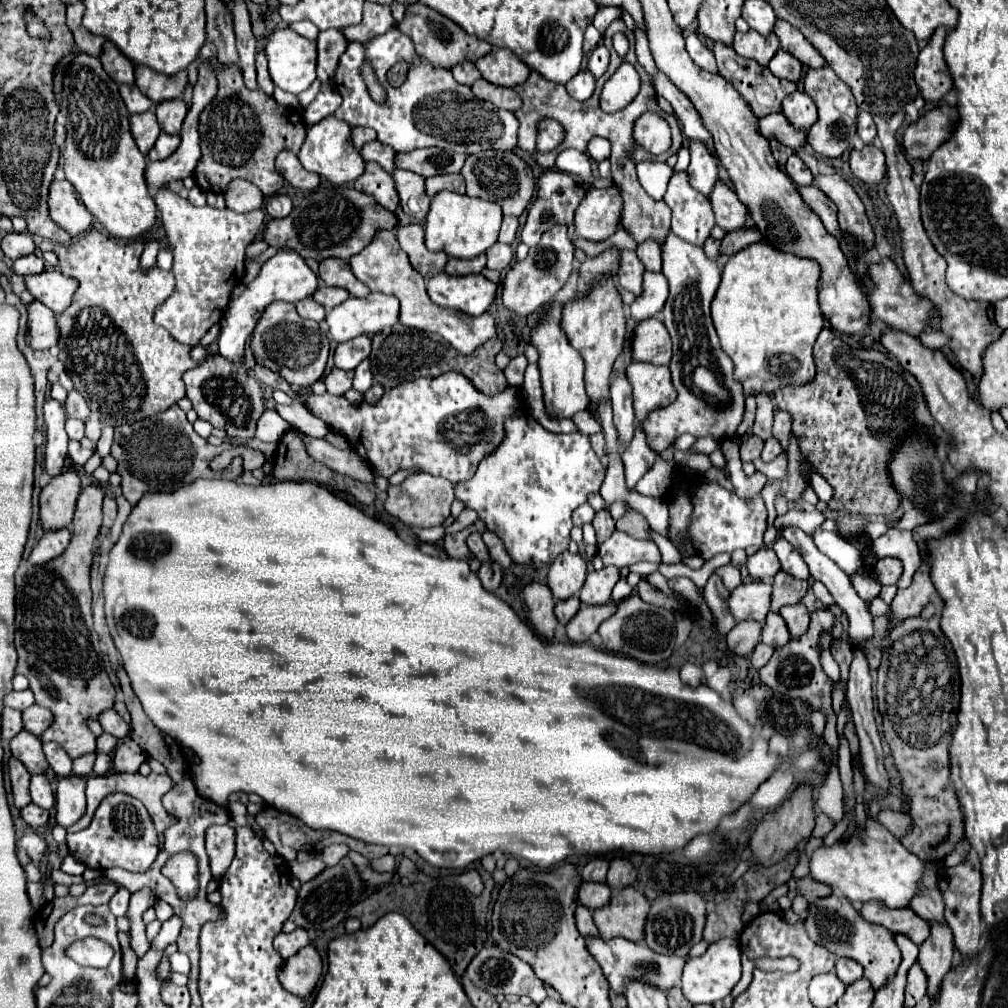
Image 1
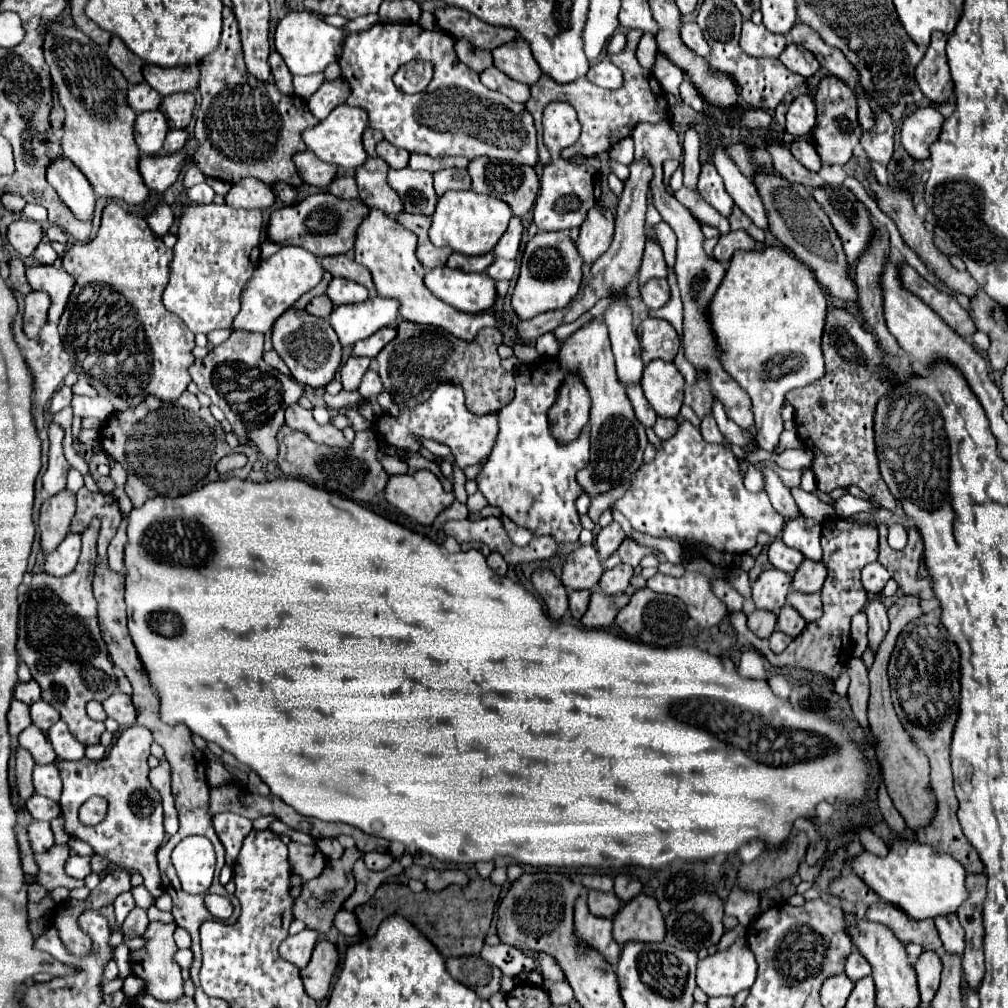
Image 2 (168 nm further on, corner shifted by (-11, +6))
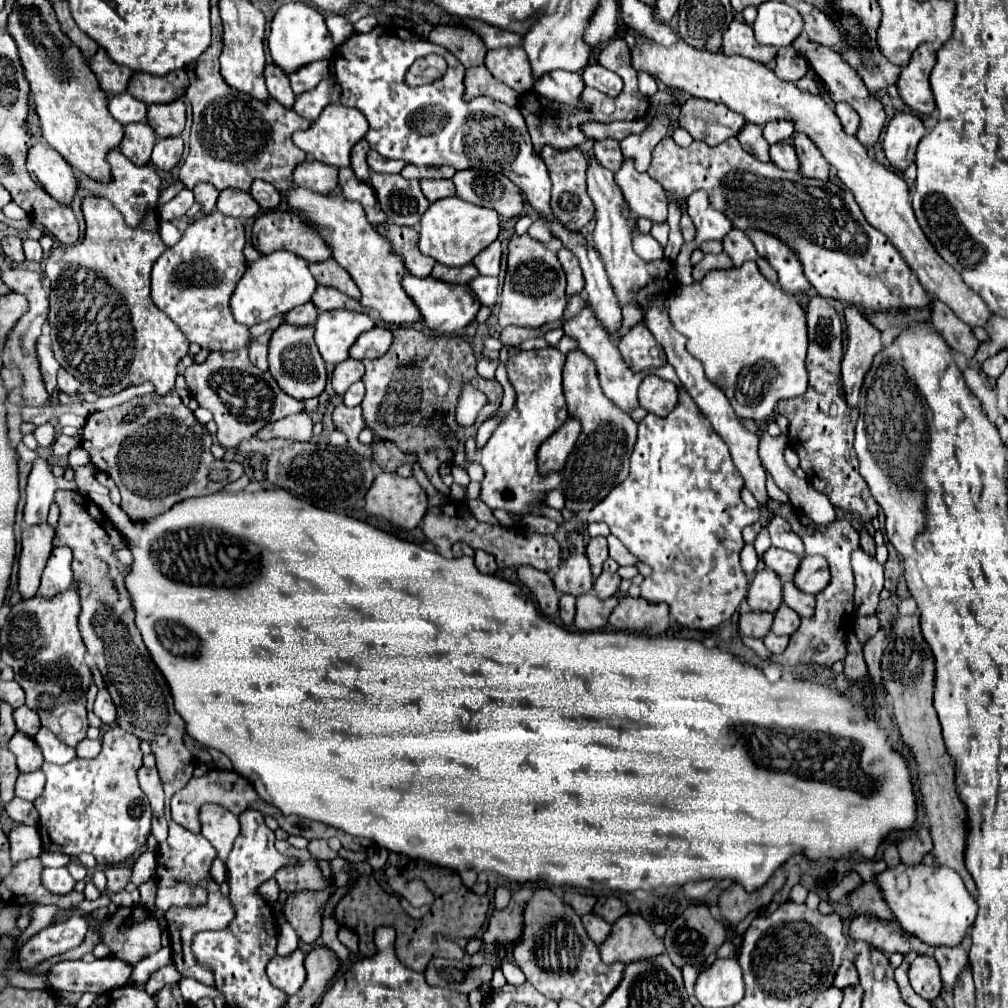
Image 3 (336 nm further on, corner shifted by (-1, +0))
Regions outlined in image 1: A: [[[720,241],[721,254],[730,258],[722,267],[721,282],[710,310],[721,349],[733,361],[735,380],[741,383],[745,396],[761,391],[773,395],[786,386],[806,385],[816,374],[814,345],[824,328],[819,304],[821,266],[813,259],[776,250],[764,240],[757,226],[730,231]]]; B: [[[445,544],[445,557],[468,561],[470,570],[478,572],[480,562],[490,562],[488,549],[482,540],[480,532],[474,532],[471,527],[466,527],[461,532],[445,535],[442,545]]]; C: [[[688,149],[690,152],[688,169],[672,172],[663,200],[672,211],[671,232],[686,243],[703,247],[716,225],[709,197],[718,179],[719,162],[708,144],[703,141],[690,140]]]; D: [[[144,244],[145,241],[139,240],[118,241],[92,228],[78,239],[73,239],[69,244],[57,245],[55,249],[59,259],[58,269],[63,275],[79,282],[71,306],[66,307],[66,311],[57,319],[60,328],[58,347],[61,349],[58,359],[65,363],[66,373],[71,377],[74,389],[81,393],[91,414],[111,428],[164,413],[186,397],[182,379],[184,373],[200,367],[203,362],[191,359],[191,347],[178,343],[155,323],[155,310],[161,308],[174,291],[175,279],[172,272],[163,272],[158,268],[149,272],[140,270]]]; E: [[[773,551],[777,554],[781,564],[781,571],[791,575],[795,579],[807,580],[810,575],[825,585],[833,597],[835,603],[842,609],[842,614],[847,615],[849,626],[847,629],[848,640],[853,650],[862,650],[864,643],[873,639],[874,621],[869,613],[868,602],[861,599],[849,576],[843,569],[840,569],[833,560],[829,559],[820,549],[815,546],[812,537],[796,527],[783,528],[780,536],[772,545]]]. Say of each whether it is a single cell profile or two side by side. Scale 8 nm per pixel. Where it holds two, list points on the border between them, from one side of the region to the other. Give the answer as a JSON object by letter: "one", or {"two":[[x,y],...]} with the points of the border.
{"A":{"two":[[764,241],[753,242],[729,256]]},"B":{"two":[[472,533],[465,541],[469,550],[480,561]]},"C":{"two":[[686,170],[691,185],[708,198]]},"D":"one","E":{"two":[[780,536],[799,553],[810,574]]}}

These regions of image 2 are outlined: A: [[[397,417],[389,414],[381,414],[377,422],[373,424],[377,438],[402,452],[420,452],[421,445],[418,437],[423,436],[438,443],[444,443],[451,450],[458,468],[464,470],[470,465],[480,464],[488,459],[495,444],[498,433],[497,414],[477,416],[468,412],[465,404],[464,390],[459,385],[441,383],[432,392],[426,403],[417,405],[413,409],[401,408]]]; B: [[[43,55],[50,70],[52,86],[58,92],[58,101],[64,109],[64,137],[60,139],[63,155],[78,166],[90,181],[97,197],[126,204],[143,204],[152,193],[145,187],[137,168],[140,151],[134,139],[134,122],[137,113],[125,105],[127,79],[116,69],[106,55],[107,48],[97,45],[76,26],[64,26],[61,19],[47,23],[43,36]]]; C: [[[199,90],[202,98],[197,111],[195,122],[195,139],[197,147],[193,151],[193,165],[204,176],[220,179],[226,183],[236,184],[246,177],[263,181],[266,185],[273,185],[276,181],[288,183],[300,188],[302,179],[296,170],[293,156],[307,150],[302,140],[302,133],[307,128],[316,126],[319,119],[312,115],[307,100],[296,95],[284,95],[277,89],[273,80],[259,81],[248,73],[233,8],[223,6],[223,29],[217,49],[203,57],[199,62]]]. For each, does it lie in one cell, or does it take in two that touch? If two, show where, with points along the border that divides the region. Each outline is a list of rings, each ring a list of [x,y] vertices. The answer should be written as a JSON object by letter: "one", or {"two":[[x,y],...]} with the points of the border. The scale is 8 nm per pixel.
{"A":"one","B":"one","C":"one"}

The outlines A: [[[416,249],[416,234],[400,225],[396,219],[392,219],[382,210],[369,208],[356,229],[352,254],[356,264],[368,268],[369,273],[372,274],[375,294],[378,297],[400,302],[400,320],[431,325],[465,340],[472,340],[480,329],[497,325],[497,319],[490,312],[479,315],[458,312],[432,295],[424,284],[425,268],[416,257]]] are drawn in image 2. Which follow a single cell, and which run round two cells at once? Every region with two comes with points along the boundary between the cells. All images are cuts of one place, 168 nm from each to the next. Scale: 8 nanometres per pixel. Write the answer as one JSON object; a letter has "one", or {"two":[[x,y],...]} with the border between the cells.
{"A":"one"}

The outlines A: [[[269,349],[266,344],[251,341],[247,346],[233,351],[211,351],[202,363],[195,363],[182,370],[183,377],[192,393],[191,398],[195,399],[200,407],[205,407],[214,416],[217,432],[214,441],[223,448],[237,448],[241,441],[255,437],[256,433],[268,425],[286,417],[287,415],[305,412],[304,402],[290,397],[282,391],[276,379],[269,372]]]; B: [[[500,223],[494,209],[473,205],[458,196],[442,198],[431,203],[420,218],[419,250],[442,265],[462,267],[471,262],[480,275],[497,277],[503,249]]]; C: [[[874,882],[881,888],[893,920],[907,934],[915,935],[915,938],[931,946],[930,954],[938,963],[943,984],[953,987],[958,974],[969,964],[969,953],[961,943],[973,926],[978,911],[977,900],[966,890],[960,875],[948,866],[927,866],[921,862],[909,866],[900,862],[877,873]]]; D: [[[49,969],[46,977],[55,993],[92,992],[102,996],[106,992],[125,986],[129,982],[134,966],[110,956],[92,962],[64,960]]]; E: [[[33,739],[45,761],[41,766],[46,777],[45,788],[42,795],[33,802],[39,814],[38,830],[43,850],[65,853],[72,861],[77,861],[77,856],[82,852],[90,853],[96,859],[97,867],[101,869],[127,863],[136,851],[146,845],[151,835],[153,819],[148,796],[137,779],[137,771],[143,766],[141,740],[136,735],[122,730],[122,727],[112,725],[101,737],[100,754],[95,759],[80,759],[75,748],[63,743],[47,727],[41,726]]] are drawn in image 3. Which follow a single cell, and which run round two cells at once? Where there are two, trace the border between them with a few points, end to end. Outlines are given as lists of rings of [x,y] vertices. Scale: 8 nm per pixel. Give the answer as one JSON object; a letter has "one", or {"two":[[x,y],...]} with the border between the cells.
{"A":{"two":[[251,344],[248,347],[249,360],[260,370],[268,372]]},"B":{"two":[[499,238],[497,237],[488,244],[470,261]]},"C":{"two":[[960,946],[938,945],[932,949]]},"D":"one","E":{"two":[[76,758],[65,764],[45,762]]}}

